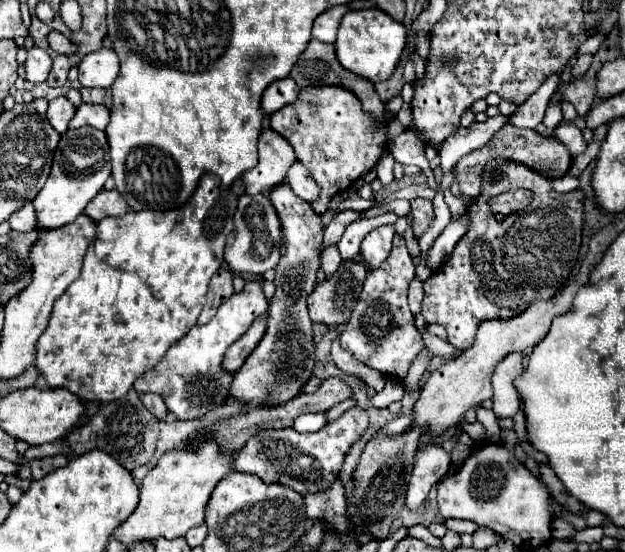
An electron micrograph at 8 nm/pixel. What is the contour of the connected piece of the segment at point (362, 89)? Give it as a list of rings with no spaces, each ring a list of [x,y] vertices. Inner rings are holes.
[[[310,40],[308,42],[308,48],[302,52],[302,56],[298,58],[298,62],[294,64],[294,68],[290,72],[290,78],[296,80],[298,88],[306,88],[306,86],[328,86],[328,84],[342,86],[342,88],[350,90],[352,94],[356,94],[356,98],[362,102],[362,110],[366,114],[372,114],[376,118],[378,126],[384,126],[386,128],[386,124],[388,124],[388,120],[384,116],[384,104],[378,98],[372,82],[368,82],[368,80],[364,80],[364,78],[348,72],[346,68],[342,68],[340,62],[336,60],[336,52],[334,52],[334,46],[332,44],[324,44],[320,40]]]

